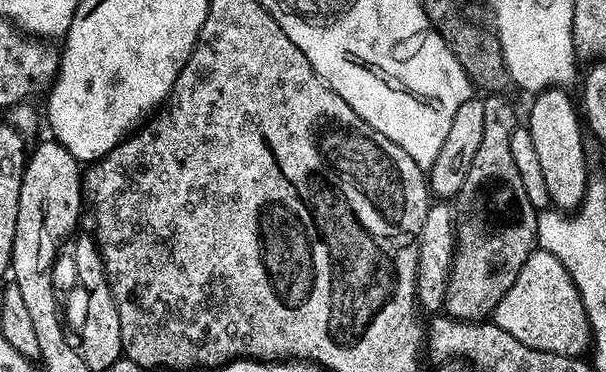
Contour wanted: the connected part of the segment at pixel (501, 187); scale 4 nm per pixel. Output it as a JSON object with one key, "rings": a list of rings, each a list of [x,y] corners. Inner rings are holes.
{"rings":[[[489,95],[484,100],[486,123],[484,123],[482,146],[474,158],[474,166],[470,166],[470,178],[466,178],[466,186],[462,186],[459,196],[454,201],[458,247],[455,251],[443,311],[452,319],[462,320],[466,324],[487,321],[495,313],[496,308],[506,298],[507,292],[514,286],[519,272],[538,248],[538,209],[530,202],[530,198],[526,198],[526,190],[522,186],[522,174],[518,174],[518,166],[514,162],[514,150],[510,150],[510,142],[516,133],[518,121],[516,121],[516,108],[508,100],[510,99],[507,95]]]}

